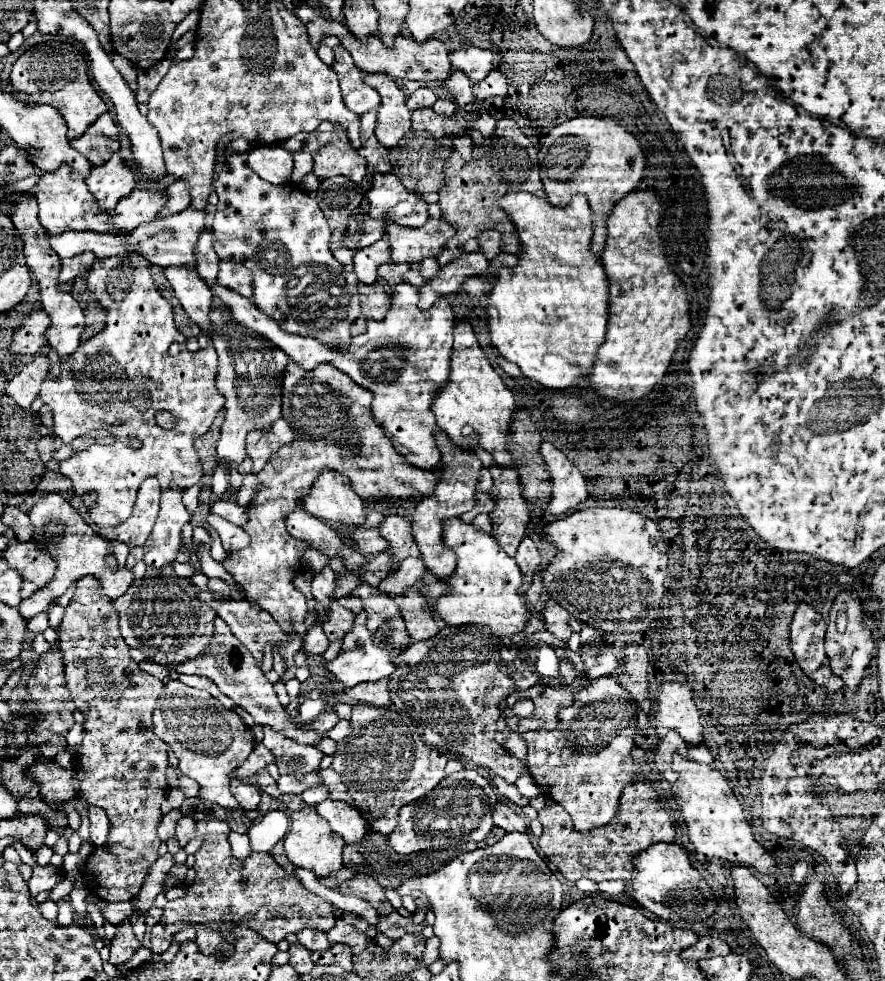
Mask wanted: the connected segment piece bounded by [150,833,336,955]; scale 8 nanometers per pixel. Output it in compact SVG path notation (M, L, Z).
M206 833L202 837L202 847L194 857L194 883L186 889L186 895L182 899L166 903L160 923L154 925L150 931L150 951L156 955L168 951L172 937L184 931L184 927L188 925L204 925L206 929L214 929L234 947L234 935L226 935L226 927L214 927L214 923L240 923L260 933L270 943L278 943L288 933L298 933L304 927L328 931L336 923L332 915L332 905L304 889L300 883L292 881L286 871L272 859L270 853L250 853L246 859L238 861L229 857L227 835Z

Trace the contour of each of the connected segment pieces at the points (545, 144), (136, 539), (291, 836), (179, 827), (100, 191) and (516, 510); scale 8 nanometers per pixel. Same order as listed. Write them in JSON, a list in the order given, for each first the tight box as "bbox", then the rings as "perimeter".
[{"bbox":[538,117,644,217],"perimeter":[[[578,117],[548,131],[538,149],[538,167],[546,199],[554,207],[564,207],[572,195],[582,193],[588,197],[592,213],[608,217],[610,211],[602,211],[606,209],[602,205],[604,197],[616,197],[618,201],[636,189],[644,173],[644,153],[634,135],[614,121]]]},{"bbox":[102,477,159,547],"perimeter":[[[149,477],[142,482],[138,489],[132,517],[118,527],[104,529],[102,535],[109,540],[125,543],[128,547],[142,547],[158,516],[159,502],[158,479]]]},{"bbox":[284,794,344,877],"perimeter":[[[291,794],[291,823],[286,839],[284,839],[284,853],[286,857],[302,869],[314,871],[318,877],[328,877],[342,869],[342,849],[344,839],[328,827],[327,821],[321,817],[315,807],[306,805],[299,797]]]},{"bbox":[176,817,194,847],"perimeter":[[[182,817],[176,823],[176,839],[180,843],[180,847],[184,847],[192,837],[194,837],[194,819],[192,817]]]},{"bbox":[86,153,136,211],"perimeter":[[[114,153],[108,163],[92,167],[86,185],[90,193],[98,199],[102,211],[110,211],[124,195],[130,195],[134,191],[136,175],[128,165],[122,163],[120,153]]]},{"bbox":[490,499,530,553],"perimeter":[[[500,499],[490,513],[492,519],[492,535],[502,545],[502,549],[514,549],[508,553],[516,553],[520,541],[524,539],[524,527],[530,521],[530,509],[526,501]]]}]

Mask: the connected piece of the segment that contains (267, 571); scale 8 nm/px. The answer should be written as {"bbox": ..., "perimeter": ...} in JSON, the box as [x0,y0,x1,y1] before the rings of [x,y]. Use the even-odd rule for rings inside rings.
{"bbox":[222,363,436,637],"perimeter":[[[296,363],[286,365],[286,377],[282,379],[282,417],[292,427],[294,441],[276,451],[270,463],[258,473],[258,491],[248,505],[250,519],[244,525],[252,537],[250,545],[242,551],[228,553],[222,563],[250,603],[266,609],[284,631],[294,629],[300,637],[306,633],[304,617],[308,609],[306,597],[294,587],[292,577],[300,567],[302,551],[308,543],[288,535],[284,517],[300,505],[300,499],[310,491],[322,469],[328,467],[346,475],[354,491],[366,501],[380,495],[406,499],[414,493],[430,495],[434,491],[436,471],[416,469],[396,453],[384,429],[372,419],[370,403],[370,391],[356,385],[346,373],[334,369],[334,365],[322,363],[312,371],[304,371]]]}

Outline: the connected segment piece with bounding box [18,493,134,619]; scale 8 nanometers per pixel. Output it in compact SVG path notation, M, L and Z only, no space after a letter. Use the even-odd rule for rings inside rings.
M48 493L44 495L42 499L38 499L32 509L28 511L28 517L34 525L34 533L32 533L32 539L36 543L38 549L50 553L50 557L54 557L54 563L56 563L56 571L54 571L54 577L50 581L50 585L38 589L38 593L30 595L28 599L22 599L20 601L20 615L30 619L34 617L36 613L40 611L46 611L48 605L56 599L56 597L62 597L66 593L66 589L80 577L84 575L92 575L100 581L100 587L102 587L102 593L106 593L106 597L110 597L112 601L118 599L120 595L126 593L126 589L130 587L130 583L134 581L134 575L132 571L128 569L118 569L116 573L112 573L106 563L104 563L104 557L108 553L108 541L104 537L98 537L92 527L88 527L84 523L84 519L78 515L78 511L58 493Z

